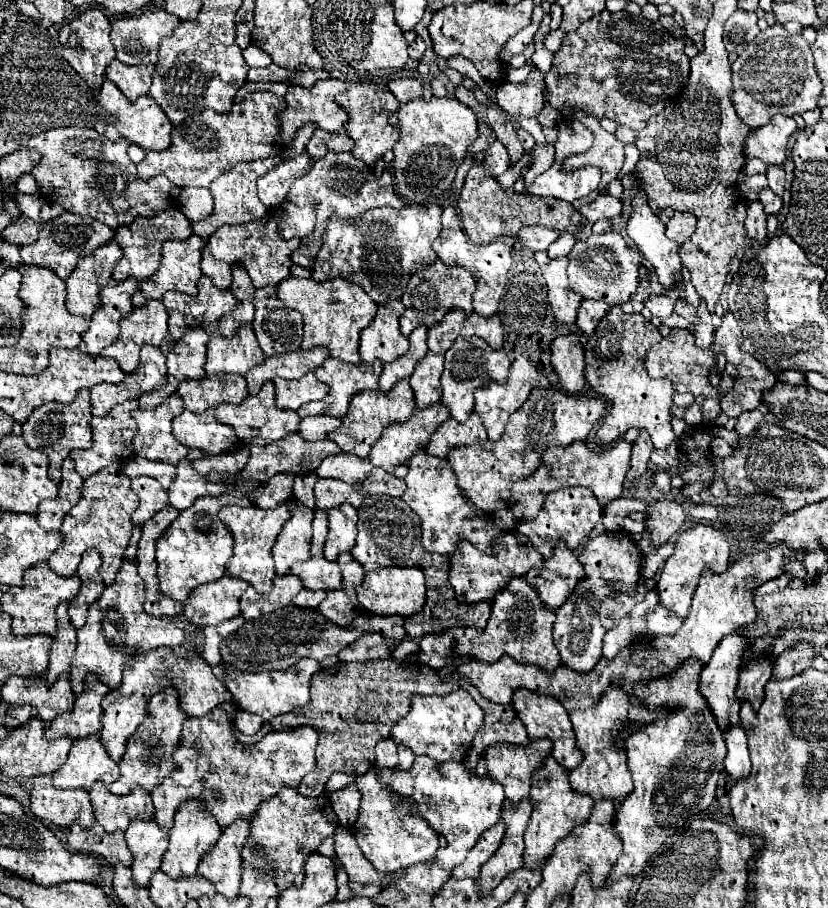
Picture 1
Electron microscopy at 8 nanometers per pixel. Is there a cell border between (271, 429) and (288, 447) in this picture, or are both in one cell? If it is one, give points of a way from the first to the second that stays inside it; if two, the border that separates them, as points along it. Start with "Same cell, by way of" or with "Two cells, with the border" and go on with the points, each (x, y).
Two cells, with the border (250, 447), (254, 445), (268, 446), (273, 442), (281, 441), (281, 438), (288, 437), (289, 434), (298, 433)

